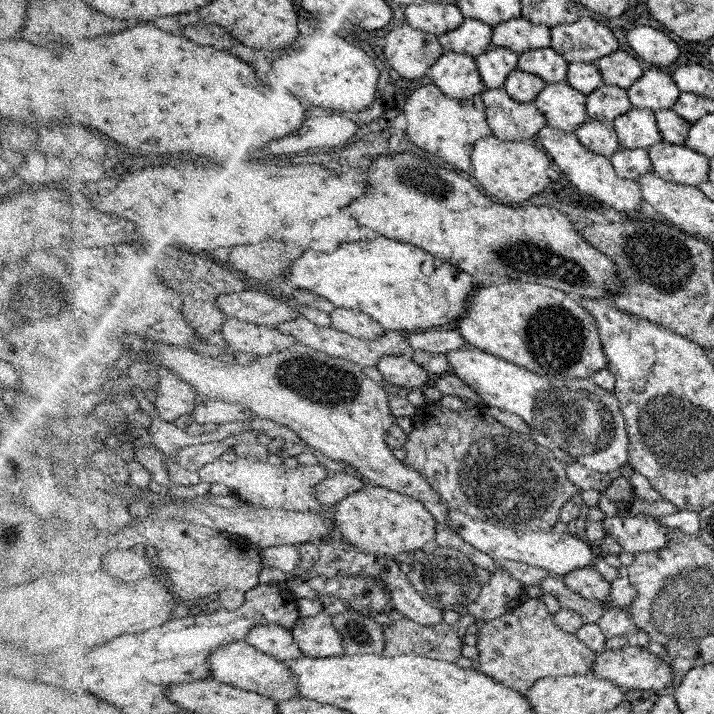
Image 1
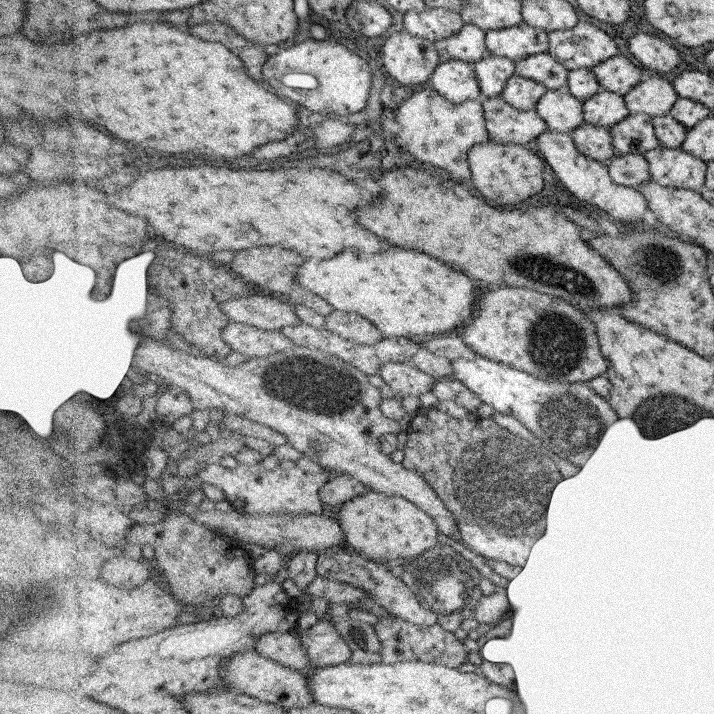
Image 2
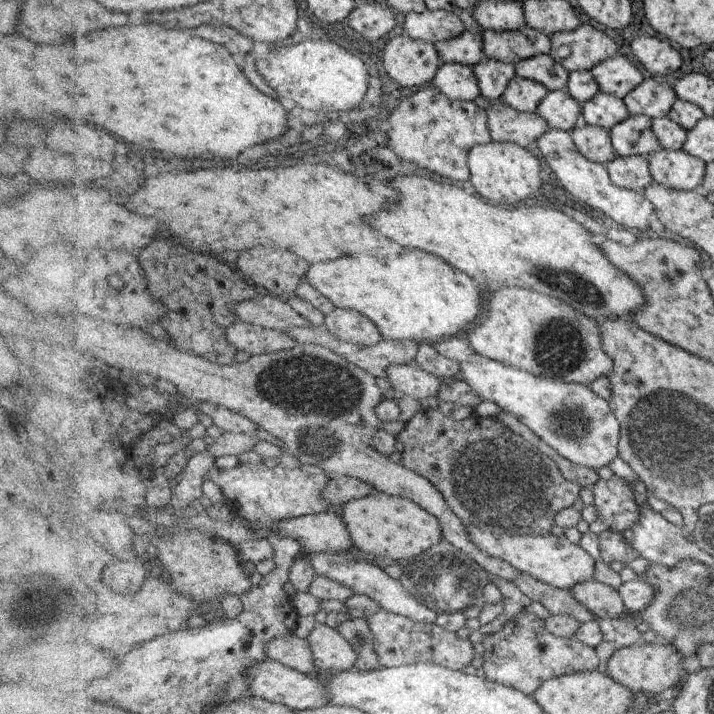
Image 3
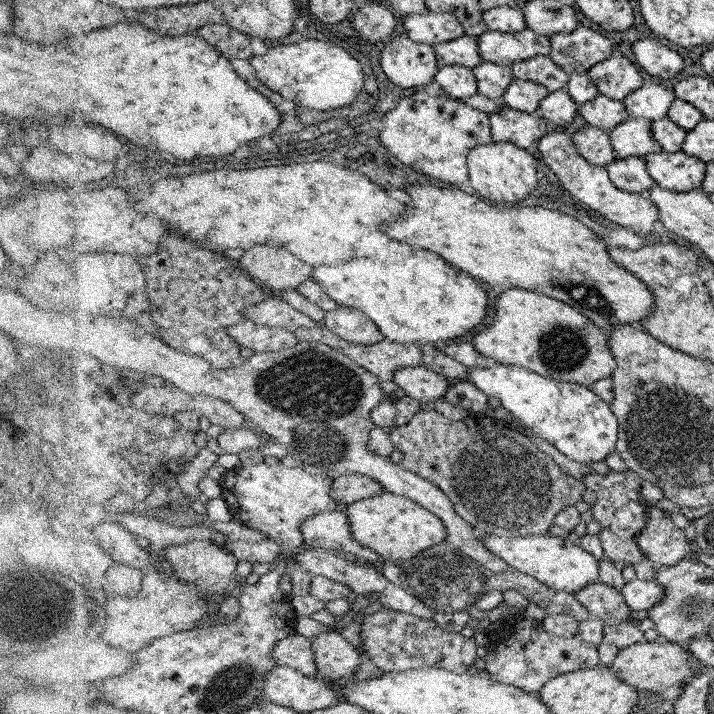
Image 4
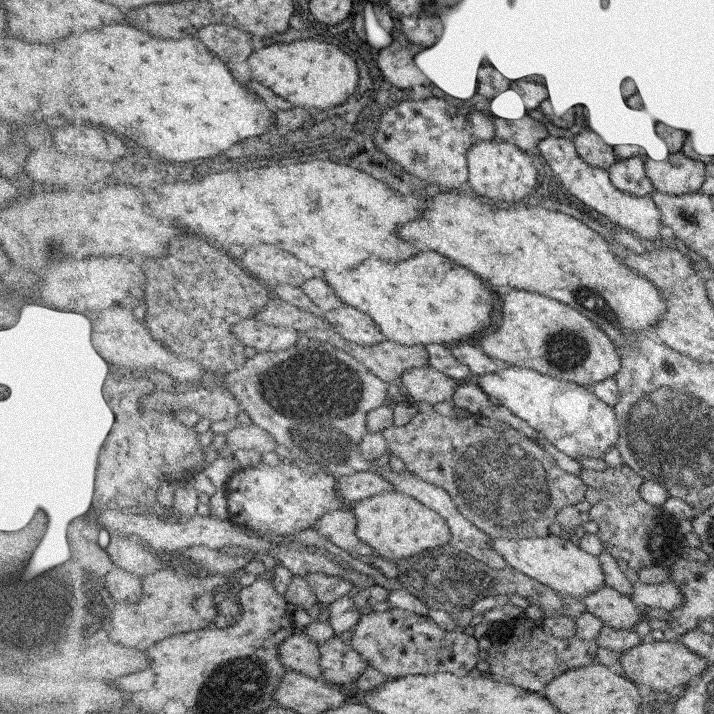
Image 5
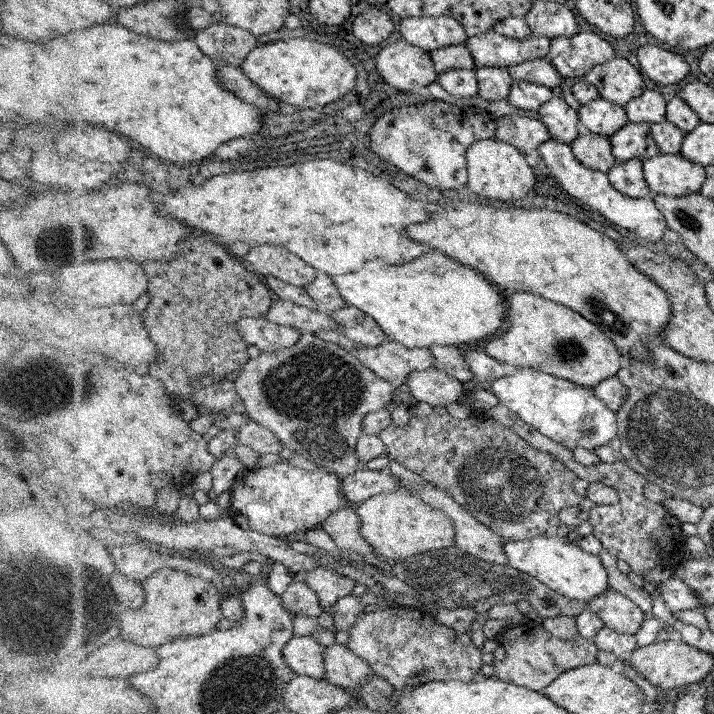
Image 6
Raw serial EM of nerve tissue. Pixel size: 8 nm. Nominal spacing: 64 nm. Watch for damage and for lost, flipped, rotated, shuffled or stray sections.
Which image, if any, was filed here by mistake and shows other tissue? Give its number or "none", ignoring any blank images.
none

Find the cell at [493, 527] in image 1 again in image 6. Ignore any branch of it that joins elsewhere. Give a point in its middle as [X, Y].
[567, 569]

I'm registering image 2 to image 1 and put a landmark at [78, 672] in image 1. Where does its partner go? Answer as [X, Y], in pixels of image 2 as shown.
[75, 676]

